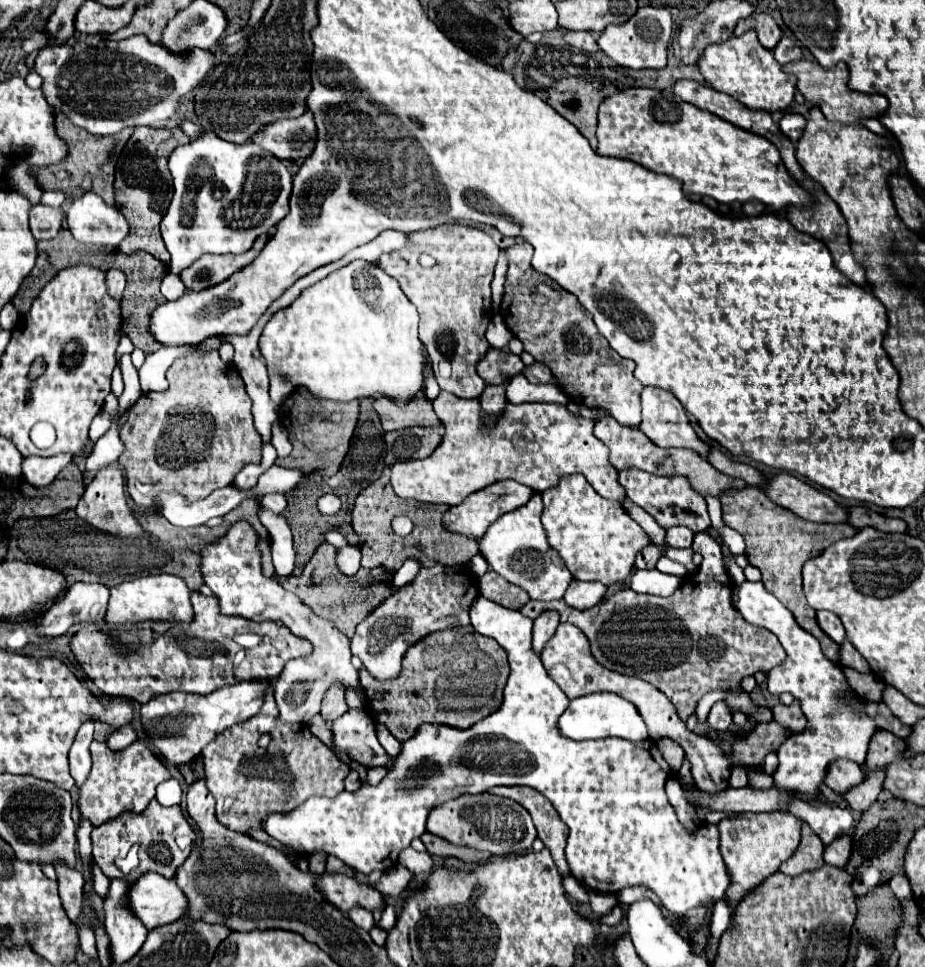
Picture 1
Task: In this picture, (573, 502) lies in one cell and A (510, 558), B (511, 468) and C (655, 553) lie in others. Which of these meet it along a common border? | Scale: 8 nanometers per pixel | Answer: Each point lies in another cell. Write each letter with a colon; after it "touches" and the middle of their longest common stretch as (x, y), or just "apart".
A: touches (549, 542)
B: touches (588, 482)
C: touches (638, 554)

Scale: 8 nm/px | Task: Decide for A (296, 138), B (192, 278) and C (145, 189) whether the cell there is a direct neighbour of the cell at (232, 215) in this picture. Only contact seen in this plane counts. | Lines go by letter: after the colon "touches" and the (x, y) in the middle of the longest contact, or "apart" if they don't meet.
A: touches (267, 151)
B: touches (224, 254)
C: touches (168, 205)

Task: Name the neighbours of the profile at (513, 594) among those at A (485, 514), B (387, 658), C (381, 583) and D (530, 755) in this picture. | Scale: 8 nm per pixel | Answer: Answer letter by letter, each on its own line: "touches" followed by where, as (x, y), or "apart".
A: apart
B: touches (477, 586)
C: apart
D: touches (498, 602)

